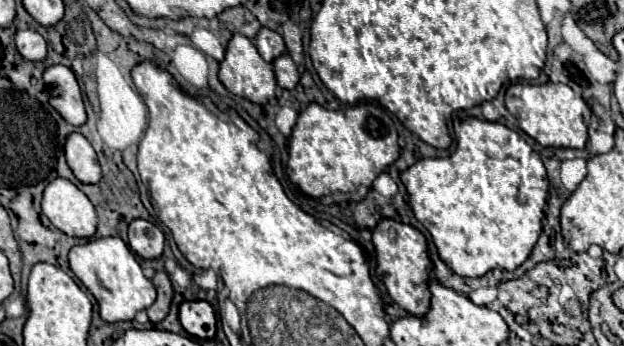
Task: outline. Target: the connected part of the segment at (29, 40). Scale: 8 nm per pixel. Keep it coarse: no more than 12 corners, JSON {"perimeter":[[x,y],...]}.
{"perimeter":[[18,29],[16,47],[30,61],[46,57],[46,41],[34,29]]}

